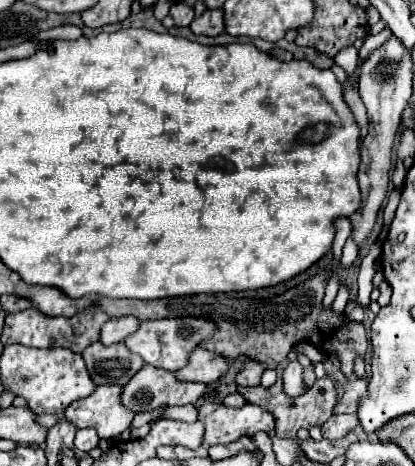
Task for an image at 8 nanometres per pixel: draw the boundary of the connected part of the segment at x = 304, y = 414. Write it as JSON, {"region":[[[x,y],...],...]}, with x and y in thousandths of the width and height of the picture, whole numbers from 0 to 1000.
{"region":[[[670,805],[670,818],[655,830],[617,826],[617,830],[578,830],[573,839],[593,852],[593,861],[646,878],[665,895],[665,933],[670,938],[708,938],[708,942],[713,942],[713,925],[723,916],[742,921],[752,912],[786,908],[800,895],[800,878],[805,878],[805,865],[810,865],[810,822],[795,809],[766,813],[757,822],[757,830],[723,852],[694,852],[680,839],[680,809],[675,805]]]}

